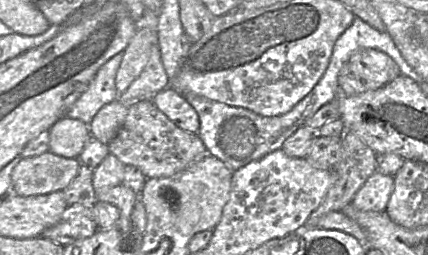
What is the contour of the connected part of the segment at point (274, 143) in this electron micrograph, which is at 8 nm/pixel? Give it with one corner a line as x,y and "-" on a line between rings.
331,55
328,66
313,89
285,114
266,117
242,107
231,106
195,94
184,94
185,99
198,114
198,136
207,153
221,160
232,171
280,149
284,141
303,127
306,121
323,105
336,99
339,94
338,75
345,61
336,66
336,56

